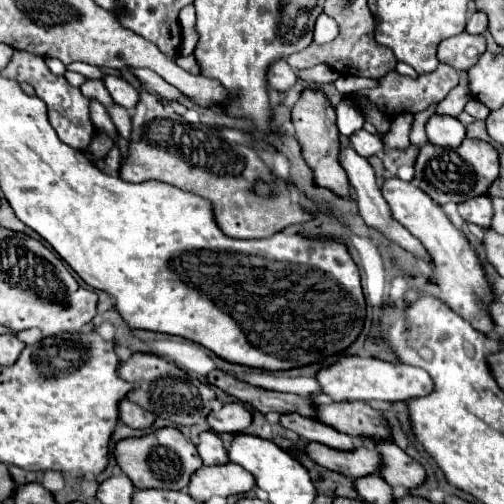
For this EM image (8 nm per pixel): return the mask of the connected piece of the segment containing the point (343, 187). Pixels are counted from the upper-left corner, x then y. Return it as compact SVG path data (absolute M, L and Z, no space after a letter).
M305 88L301 92L297 104L293 106L295 136L297 136L297 142L301 144L301 152L303 152L305 162L313 170L315 184L329 188L339 198L347 198L347 196L351 196L351 186L349 186L349 180L347 180L343 166L337 160L341 146L339 146L339 130L337 130L335 120L337 120L335 108L329 104L327 96L317 88Z

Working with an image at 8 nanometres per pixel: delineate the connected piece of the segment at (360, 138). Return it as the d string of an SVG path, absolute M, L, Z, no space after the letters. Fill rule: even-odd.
M357 130L351 134L351 146L357 150L357 154L361 154L363 158L369 158L369 156L375 156L375 154L381 154L385 144L381 140L379 134L371 134L367 130Z

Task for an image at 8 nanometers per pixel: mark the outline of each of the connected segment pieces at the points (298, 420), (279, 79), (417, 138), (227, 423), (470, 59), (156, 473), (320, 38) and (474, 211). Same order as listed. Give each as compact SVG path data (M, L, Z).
M283 414L281 424L287 430L293 430L307 442L319 442L337 450L355 450L355 440L349 434L343 434L315 418L305 418L299 414Z
M279 60L275 62L271 68L269 68L269 74L267 74L267 82L271 88L275 88L277 92L283 92L285 90L291 90L297 82L297 74L291 70L291 66L285 62L285 60Z
M415 114L413 126L411 126L411 144L417 144L417 146L421 146L421 144L427 142L425 132L421 132L421 118L423 118L421 114Z
M225 404L219 412L211 412L207 416L207 422L213 432L231 432L239 434L251 424L251 412L243 404Z
M461 32L459 36L447 38L439 44L437 58L439 62L449 64L461 72L461 70L469 70L471 66L475 66L483 52L485 52L483 36L471 36L467 32Z
M171 426L159 428L141 438L123 438L115 444L115 460L119 468L129 476L135 488L163 488L163 490L185 490L189 476L203 464L197 456L195 446Z
M321 14L315 22L315 32L313 34L315 34L317 44L325 44L325 42L331 42L339 34L339 26L331 16Z
M487 196L469 198L459 204L459 214L465 222L473 222L481 228L487 228L487 226L491 226L491 216L493 216L491 200Z

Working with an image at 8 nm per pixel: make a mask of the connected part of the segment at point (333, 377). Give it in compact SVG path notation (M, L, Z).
M339 356L331 366L325 366L317 372L317 382L321 390L331 396L335 402L341 400L385 400L395 402L409 398L427 396L429 390L433 390L431 376L421 370L407 364L391 364L379 358L361 358L361 356Z

